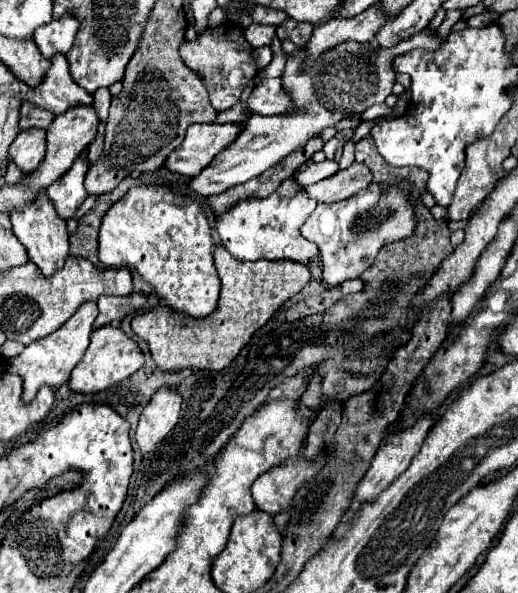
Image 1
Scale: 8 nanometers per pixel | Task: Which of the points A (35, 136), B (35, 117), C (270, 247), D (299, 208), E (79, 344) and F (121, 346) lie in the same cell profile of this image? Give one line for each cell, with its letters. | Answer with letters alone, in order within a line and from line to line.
A
B
C D
E
F

